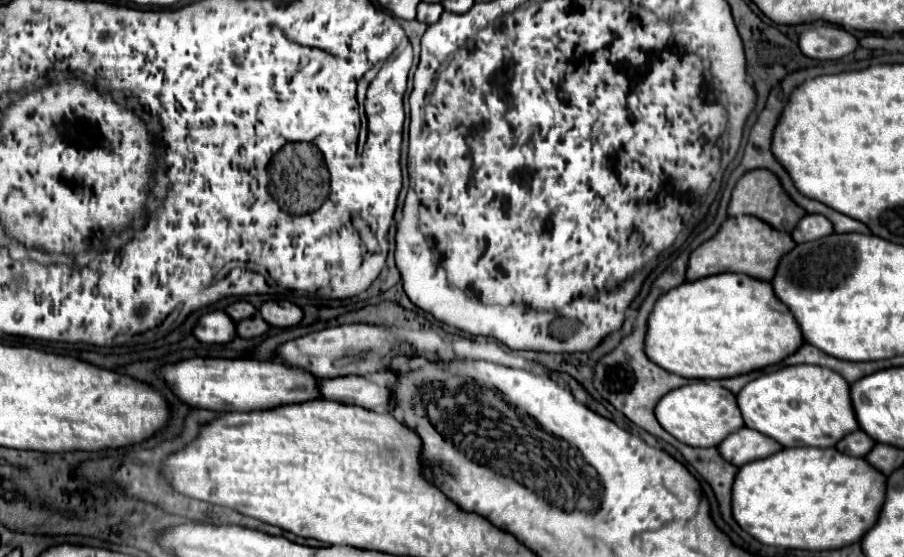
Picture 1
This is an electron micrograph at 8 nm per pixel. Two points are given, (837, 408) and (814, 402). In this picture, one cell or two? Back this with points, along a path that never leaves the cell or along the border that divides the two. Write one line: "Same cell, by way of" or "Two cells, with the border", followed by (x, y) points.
Same cell, by way of (836, 409)

